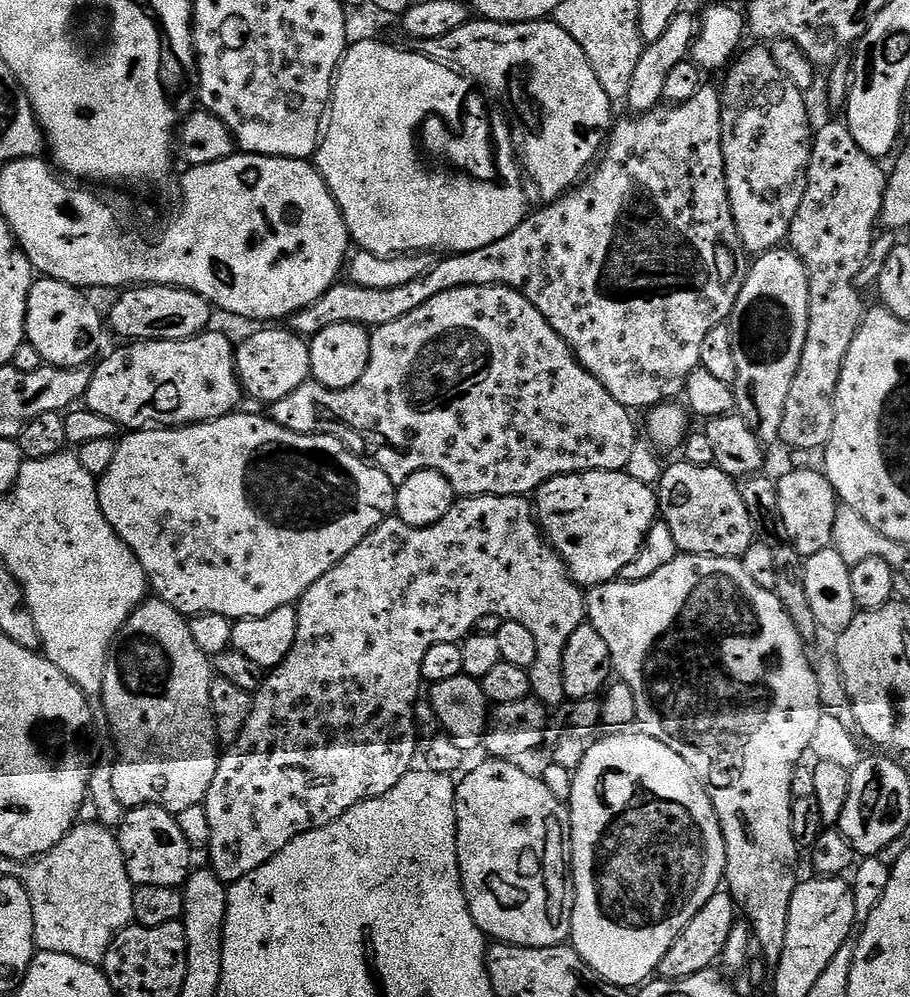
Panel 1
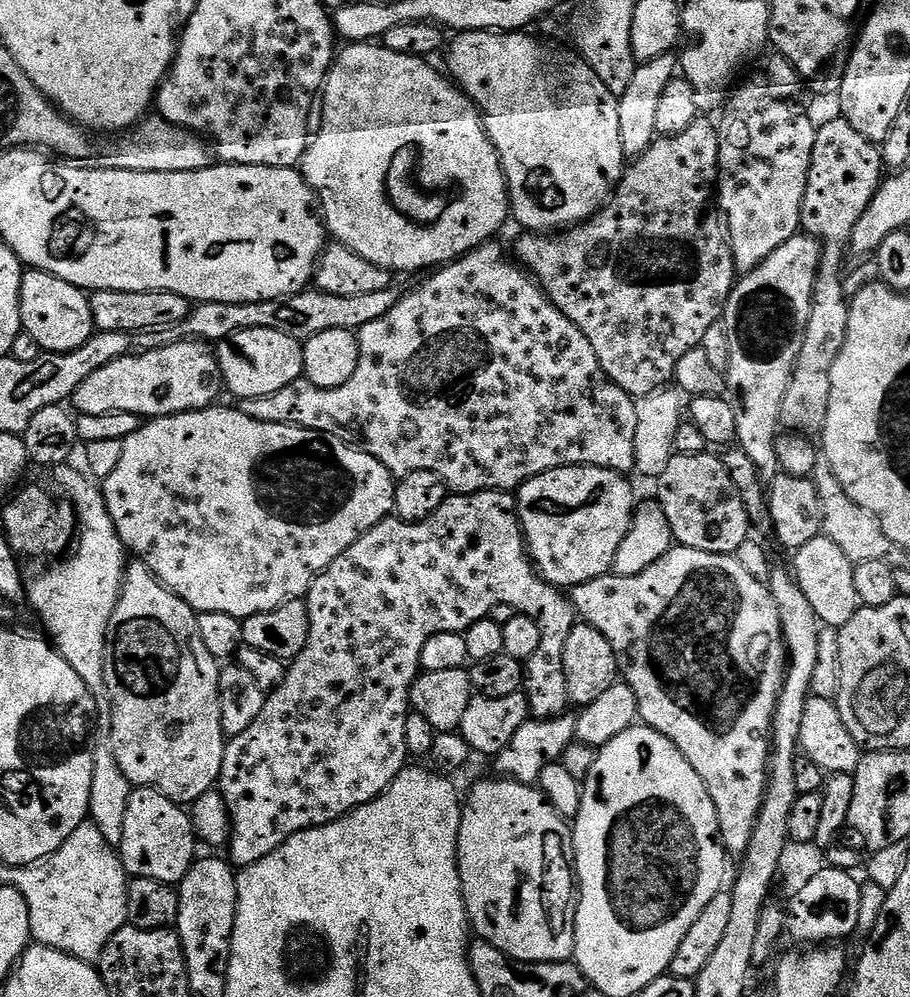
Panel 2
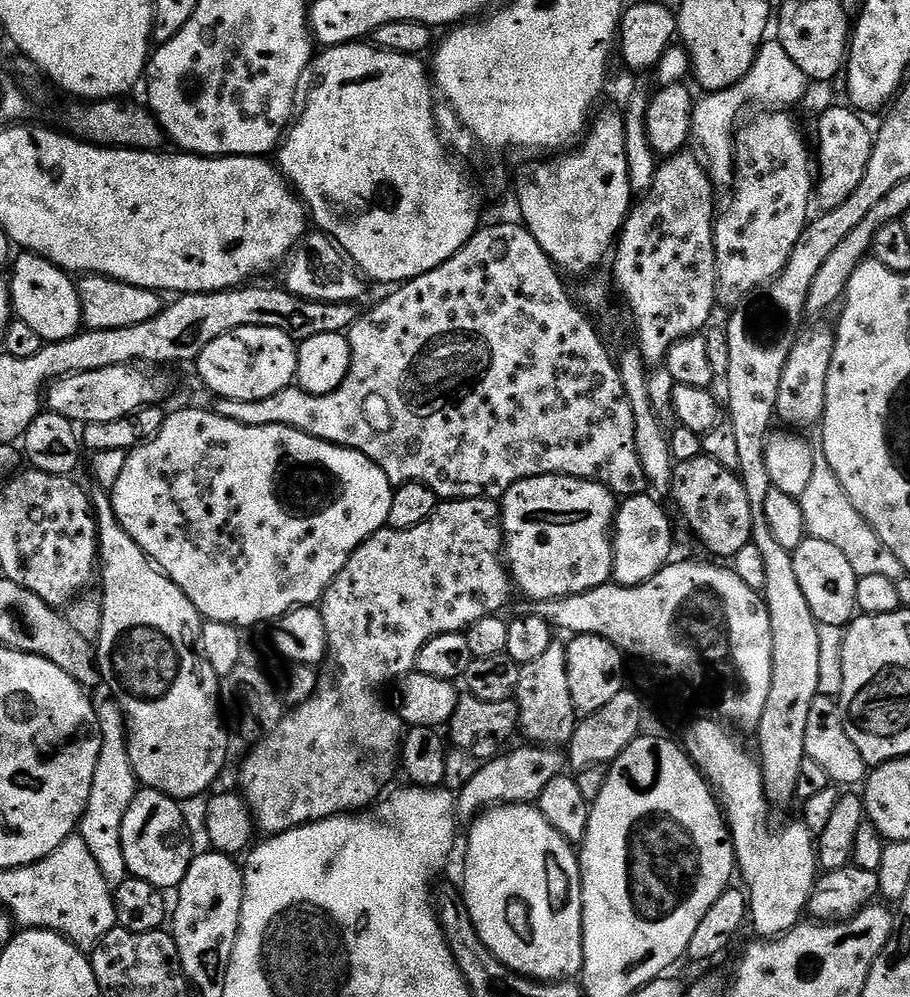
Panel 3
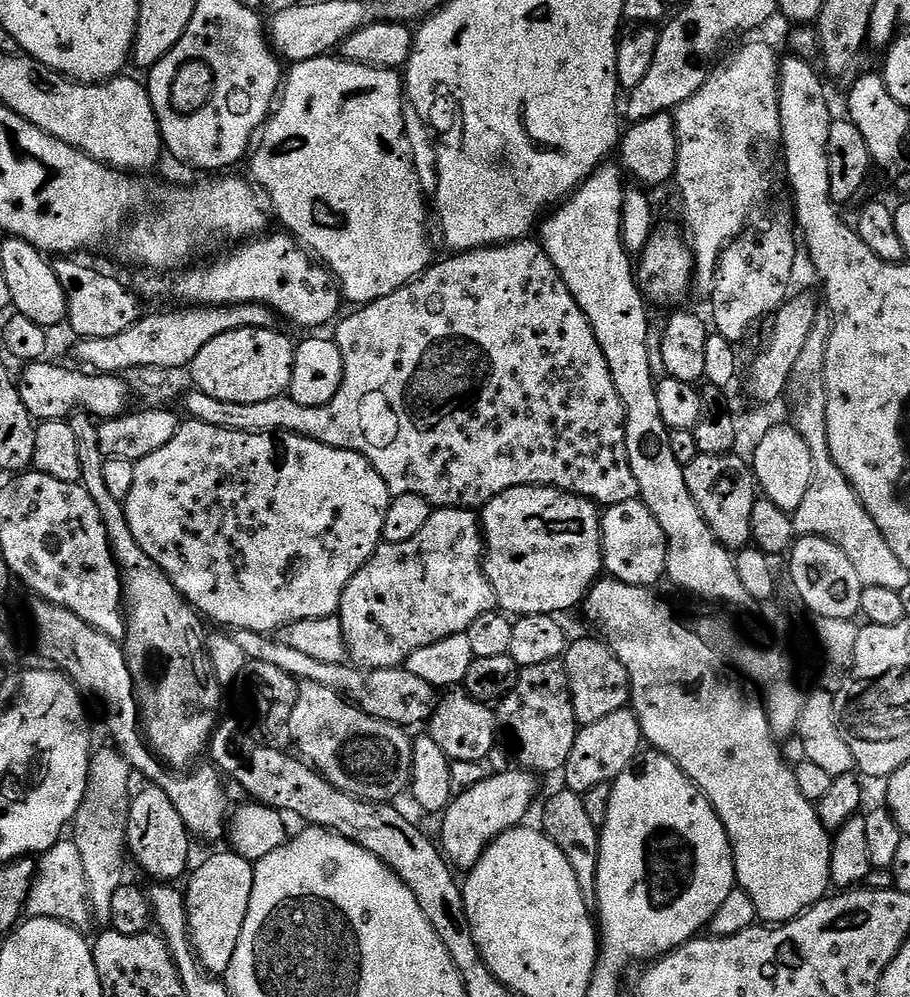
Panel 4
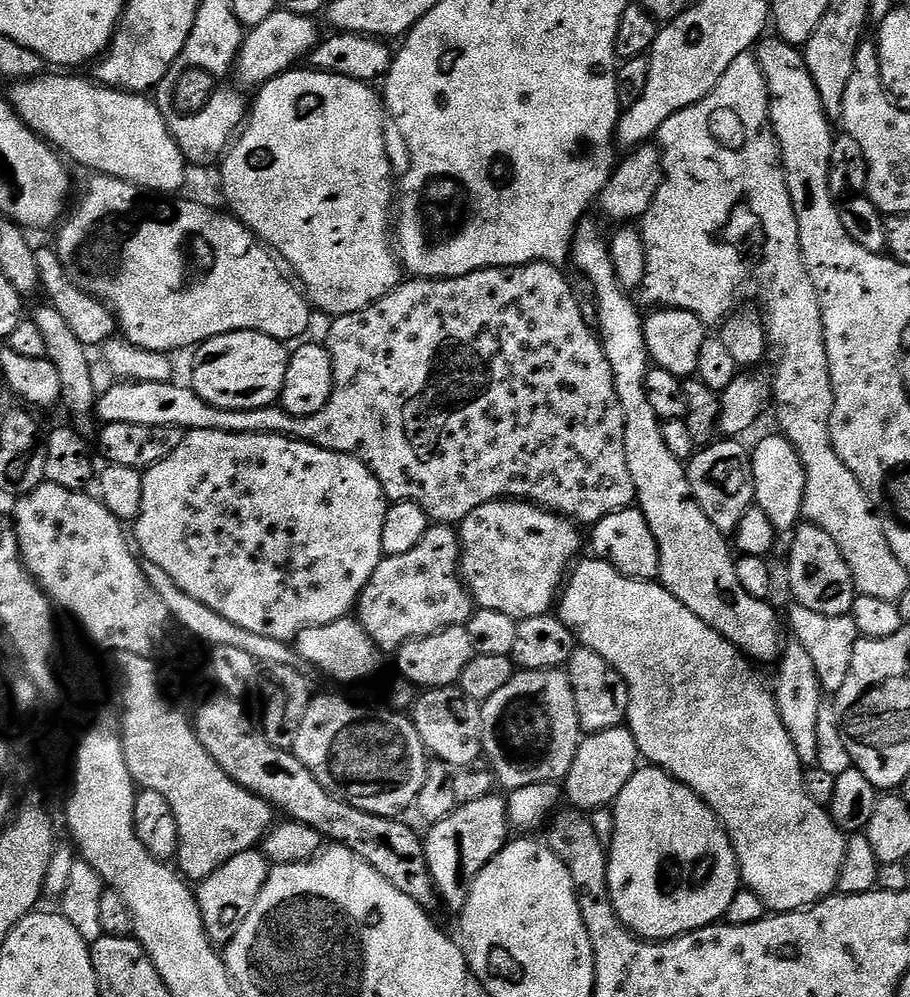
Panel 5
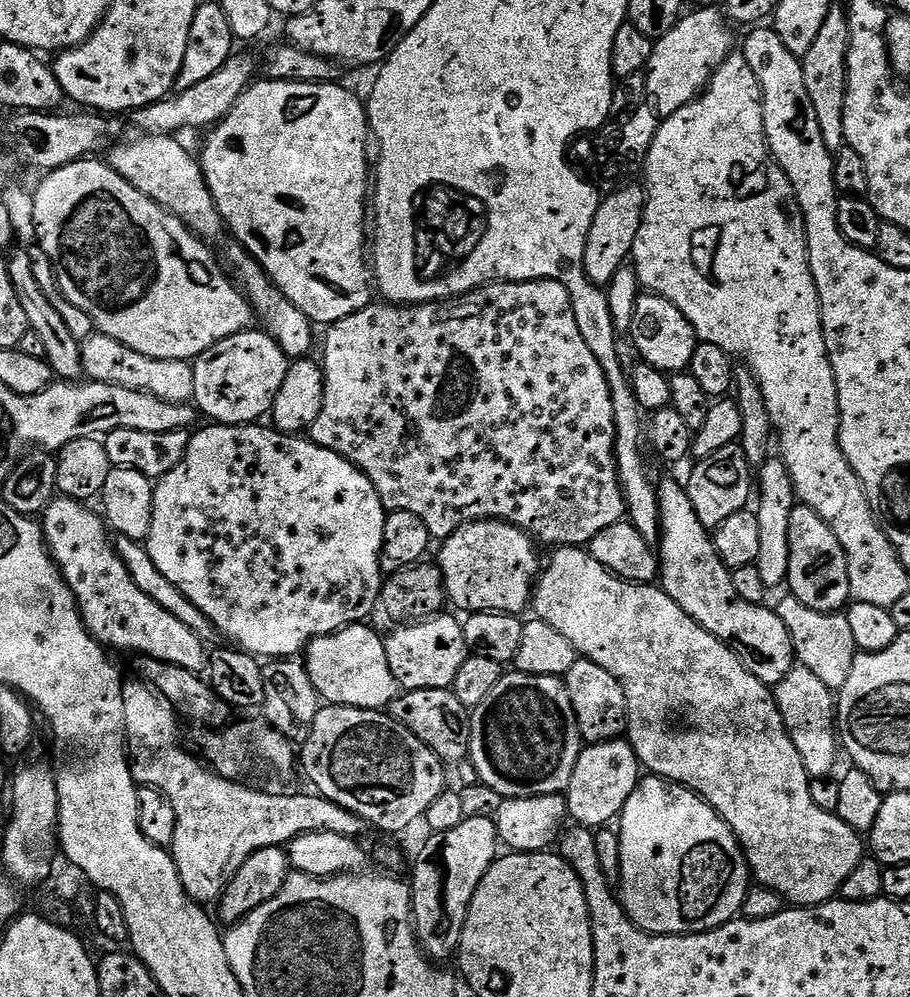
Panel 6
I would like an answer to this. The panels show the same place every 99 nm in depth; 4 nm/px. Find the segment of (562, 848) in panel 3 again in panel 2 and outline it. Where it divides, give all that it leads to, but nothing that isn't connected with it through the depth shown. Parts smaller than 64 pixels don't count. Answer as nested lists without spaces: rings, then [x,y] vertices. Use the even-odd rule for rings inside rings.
[[[511,778],[480,780],[466,796],[460,814],[460,833],[456,847],[456,861],[460,867],[460,887],[464,889],[464,904],[468,908],[468,919],[475,935],[481,940],[498,946],[510,958],[529,960],[537,964],[547,960],[568,960],[576,951],[576,900],[574,893],[578,884],[574,879],[574,853],[572,851],[572,829],[565,817],[556,813],[556,808],[544,797],[539,787]]]

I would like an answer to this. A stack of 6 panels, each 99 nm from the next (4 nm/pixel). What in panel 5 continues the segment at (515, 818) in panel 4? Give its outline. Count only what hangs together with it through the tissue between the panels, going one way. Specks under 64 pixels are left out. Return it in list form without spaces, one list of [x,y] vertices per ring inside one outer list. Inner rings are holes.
[[[499,794],[483,796],[475,802],[459,805],[450,815],[427,829],[429,832],[424,836],[424,853],[426,854],[428,869],[436,887],[439,903],[441,905],[444,903],[453,914],[464,911],[464,903],[468,900],[477,874],[499,854],[509,839],[510,825],[506,803],[507,799],[503,795],[501,797]]]

